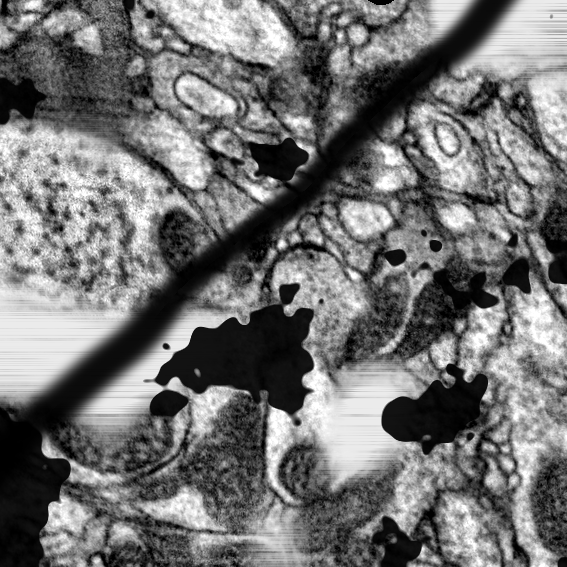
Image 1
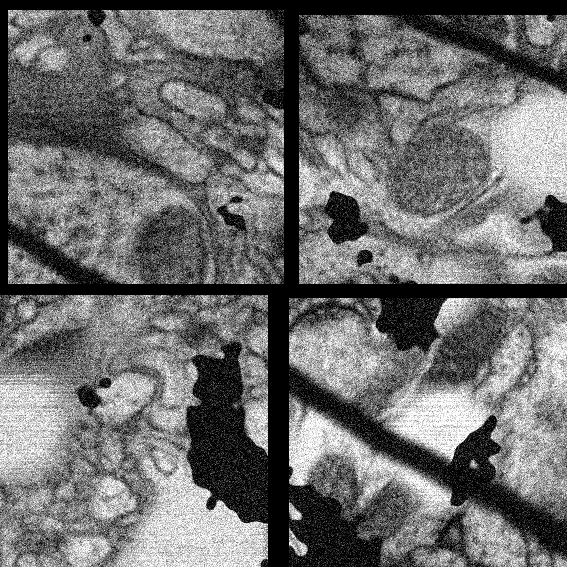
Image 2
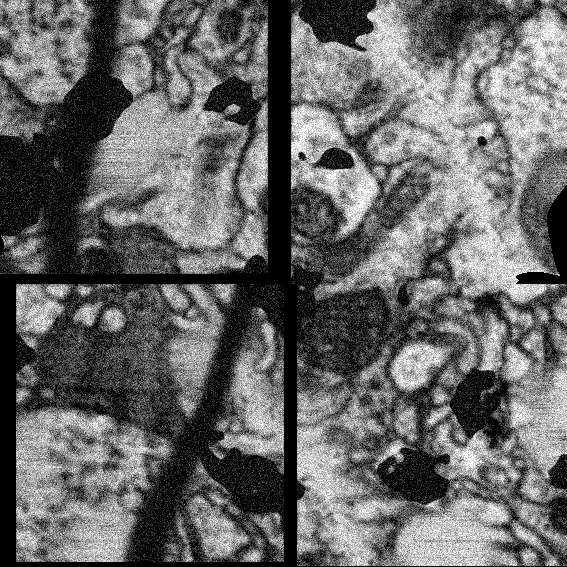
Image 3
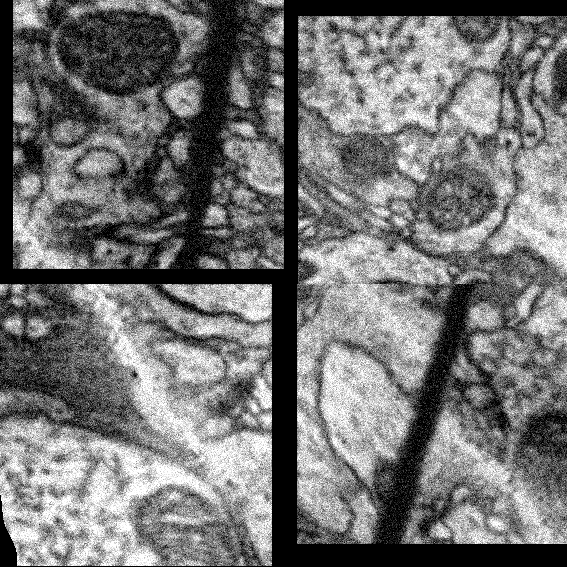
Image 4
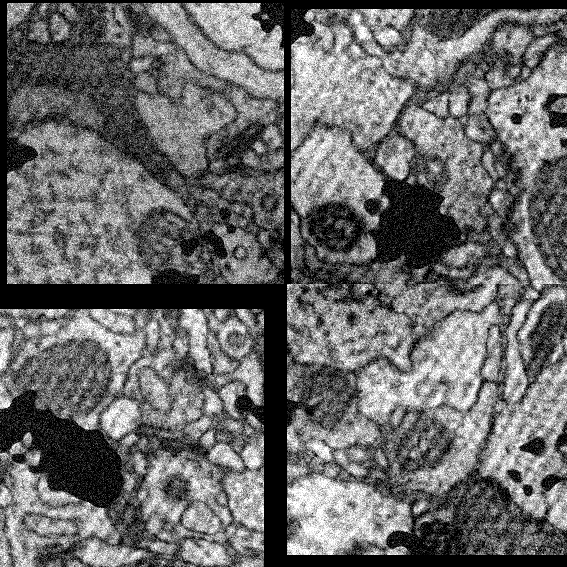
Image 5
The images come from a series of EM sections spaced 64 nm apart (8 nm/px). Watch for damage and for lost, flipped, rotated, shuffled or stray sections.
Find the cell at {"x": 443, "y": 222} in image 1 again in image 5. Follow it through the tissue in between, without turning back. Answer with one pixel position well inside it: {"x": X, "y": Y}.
{"x": 199, "y": 552}

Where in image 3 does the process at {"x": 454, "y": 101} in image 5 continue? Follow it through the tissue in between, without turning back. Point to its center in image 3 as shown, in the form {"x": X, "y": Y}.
{"x": 440, "y": 74}

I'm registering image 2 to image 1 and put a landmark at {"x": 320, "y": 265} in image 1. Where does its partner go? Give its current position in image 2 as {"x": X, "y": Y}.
{"x": 342, "y": 324}

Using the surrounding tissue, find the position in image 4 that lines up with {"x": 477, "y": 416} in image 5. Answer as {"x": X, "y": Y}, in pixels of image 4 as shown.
{"x": 501, "y": 167}

